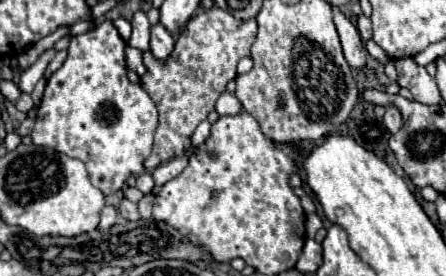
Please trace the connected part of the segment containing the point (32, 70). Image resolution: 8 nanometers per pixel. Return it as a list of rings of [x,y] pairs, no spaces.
[[[47,50],[43,56],[39,56],[39,60],[37,60],[33,66],[29,66],[27,70],[21,70],[21,72],[19,72],[19,82],[17,82],[17,86],[19,86],[21,92],[31,94],[31,90],[33,90],[35,84],[37,84],[37,80],[43,78],[43,72],[45,72],[47,64],[51,62],[53,54],[55,54],[55,50]]]

